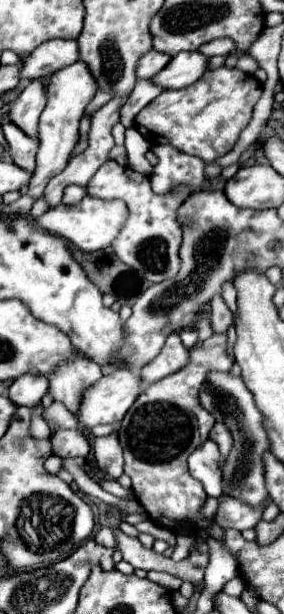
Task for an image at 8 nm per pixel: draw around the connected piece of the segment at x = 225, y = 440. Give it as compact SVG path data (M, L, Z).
M215 424L215 426L211 428L211 432L209 432L209 438L219 446L219 450L221 450L221 454L223 454L223 456L227 456L227 454L229 454L231 444L233 444L233 438L231 438L231 432L229 432L225 426Z

